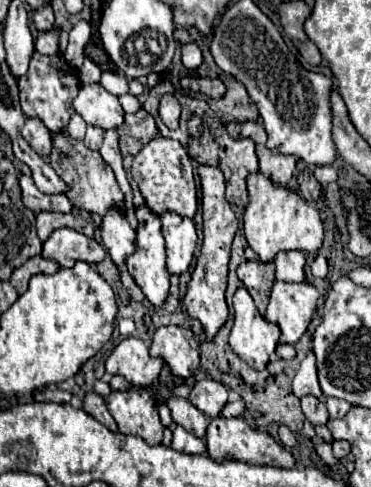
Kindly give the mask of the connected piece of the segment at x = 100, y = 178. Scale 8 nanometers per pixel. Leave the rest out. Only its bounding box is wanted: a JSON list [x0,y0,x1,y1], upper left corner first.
[49,132,123,216]

